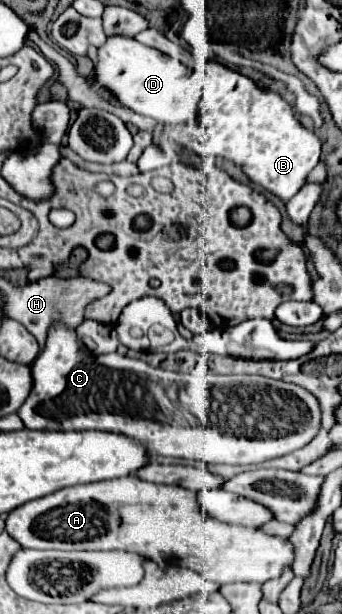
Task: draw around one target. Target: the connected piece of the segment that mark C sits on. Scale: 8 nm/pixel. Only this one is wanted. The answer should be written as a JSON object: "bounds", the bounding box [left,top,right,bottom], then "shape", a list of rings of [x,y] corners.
{"bounds":[18,323,320,465],"shape":[[[60,323],[52,325],[46,347],[32,365],[32,377],[34,377],[32,393],[18,409],[18,417],[28,429],[122,433],[138,441],[150,455],[196,459],[208,465],[212,463],[252,465],[252,463],[262,463],[268,459],[282,457],[284,453],[292,453],[304,447],[310,439],[314,439],[320,425],[318,401],[298,385],[274,381],[262,375],[206,375],[206,377],[214,377],[214,401],[218,403],[218,409],[212,409],[208,419],[210,425],[194,427],[182,417],[176,405],[172,403],[162,405],[162,401],[158,401],[152,395],[150,381],[158,381],[162,377],[162,371],[146,365],[140,359],[132,359],[118,353],[110,353],[102,357],[88,355],[84,349],[80,349],[80,341],[74,329],[68,329]]]}

